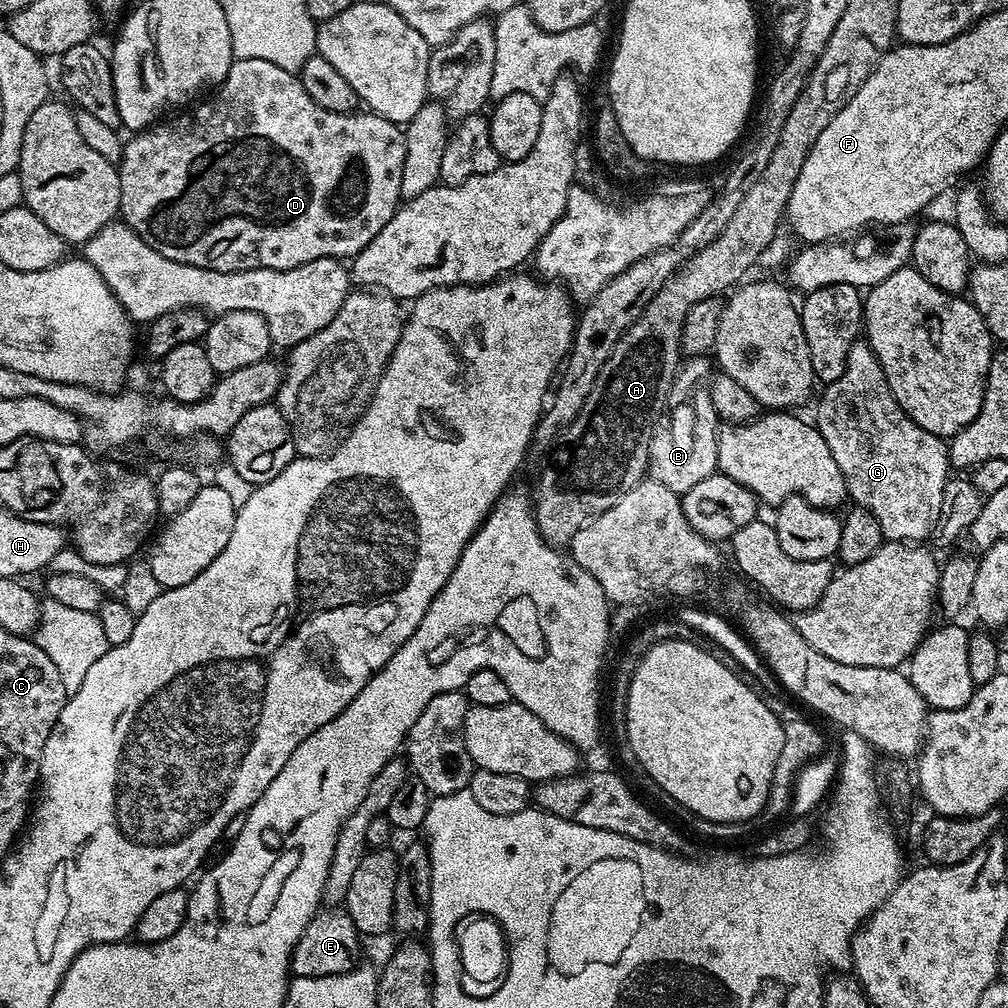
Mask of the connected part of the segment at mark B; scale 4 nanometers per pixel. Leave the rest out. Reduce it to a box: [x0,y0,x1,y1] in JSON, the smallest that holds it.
[647,355,718,494]

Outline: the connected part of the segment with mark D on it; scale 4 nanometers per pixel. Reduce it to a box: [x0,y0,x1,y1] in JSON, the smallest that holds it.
[118,58,406,272]

